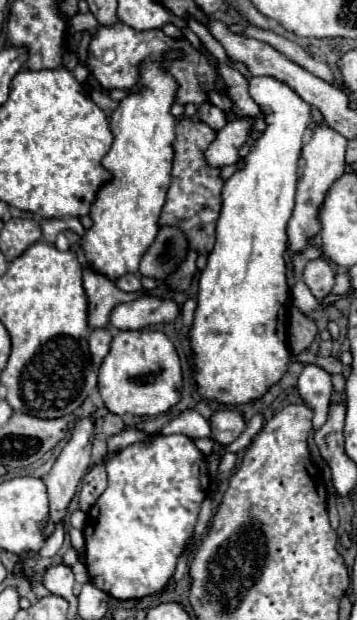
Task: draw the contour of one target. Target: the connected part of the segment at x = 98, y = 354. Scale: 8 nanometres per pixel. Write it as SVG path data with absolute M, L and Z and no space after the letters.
M101 328L101 330L93 330L91 336L89 336L89 352L91 352L91 358L93 358L93 366L97 368L103 358L107 356L109 352L109 344L111 344L111 330L109 328Z

